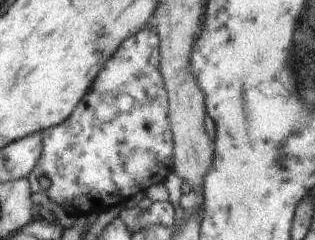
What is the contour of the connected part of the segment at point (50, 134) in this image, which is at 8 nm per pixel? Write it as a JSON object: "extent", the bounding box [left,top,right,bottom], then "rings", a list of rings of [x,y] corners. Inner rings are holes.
{"extent":[27,23,174,217],"rings":[[[147,23],[147,25],[144,26],[143,29],[136,35],[124,40],[120,44],[119,49],[112,54],[112,57],[107,59],[103,70],[96,76],[96,83],[93,82],[93,87],[90,88],[88,93],[76,104],[75,110],[72,111],[72,115],[70,115],[66,121],[40,132],[43,143],[42,155],[40,155],[38,163],[34,165],[32,171],[30,171],[27,175],[31,193],[36,193],[38,191],[46,193],[49,199],[51,199],[54,203],[61,205],[68,215],[76,217],[77,215],[97,215],[108,209],[108,207],[110,207],[110,205],[114,202],[127,201],[130,197],[132,197],[132,195],[136,195],[136,193],[140,193],[140,191],[146,192],[150,189],[150,187],[156,187],[160,184],[164,184],[167,175],[173,171],[174,146],[171,125],[168,119],[169,101],[159,66],[159,43],[160,38],[157,34],[157,29],[150,23]]]}

